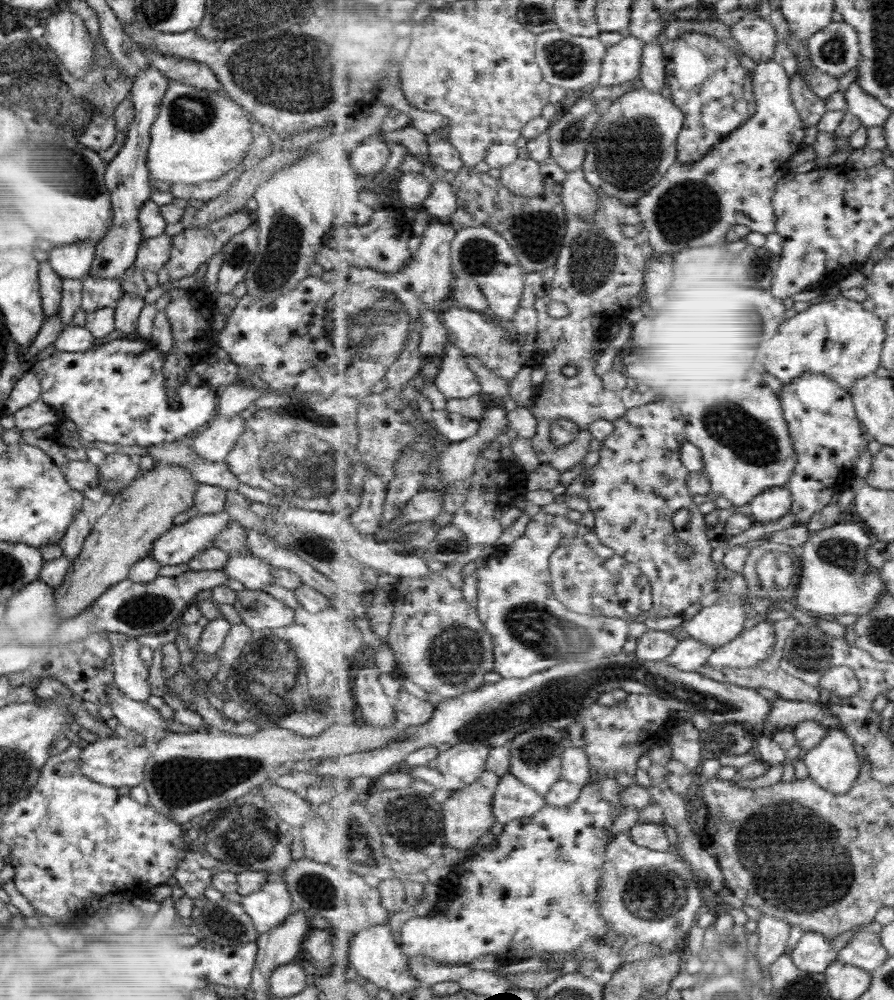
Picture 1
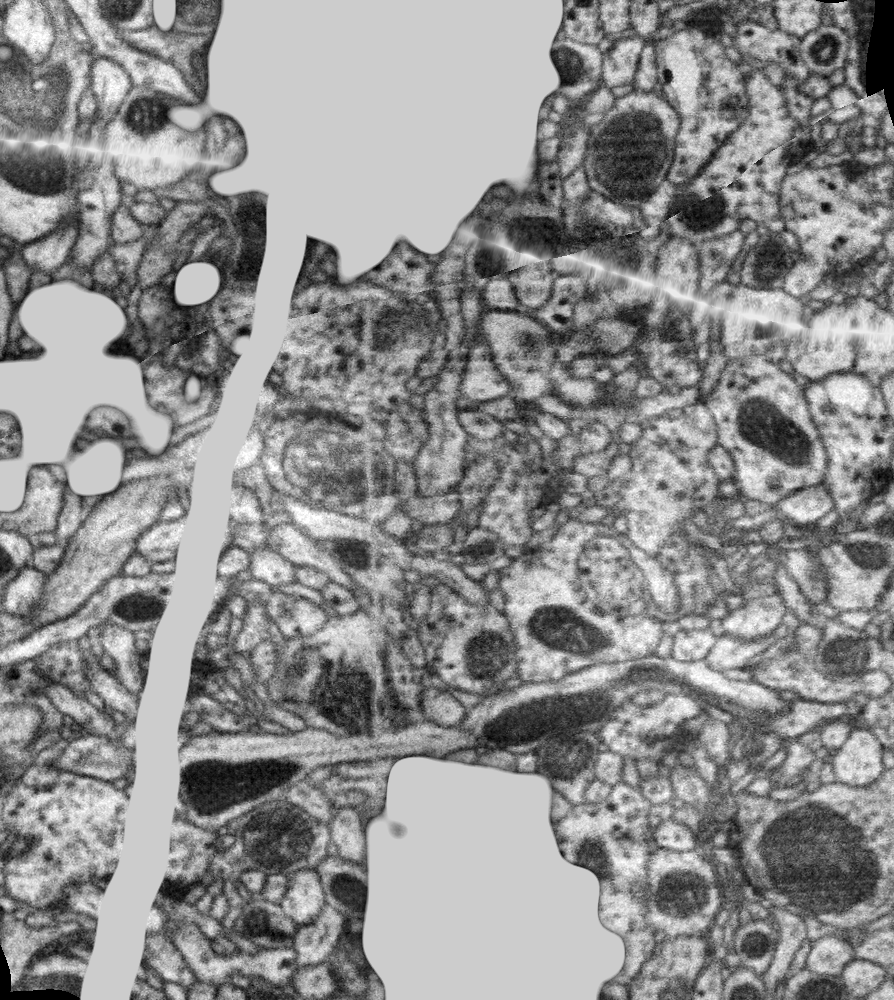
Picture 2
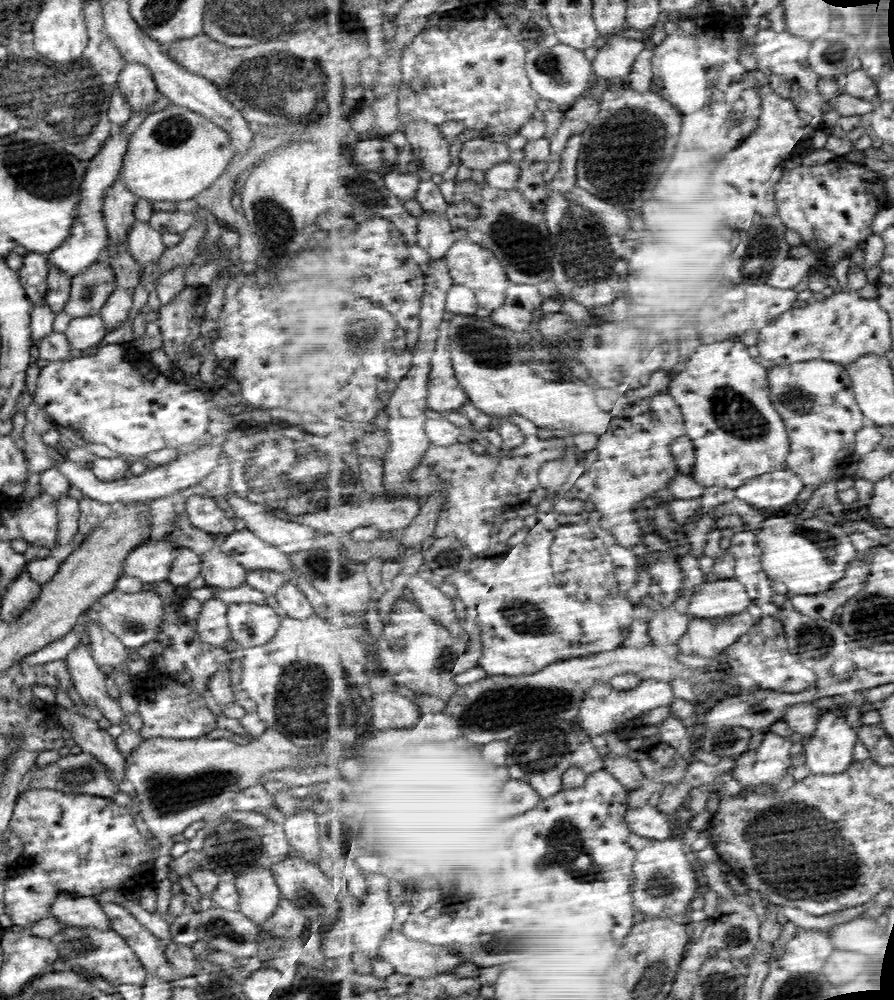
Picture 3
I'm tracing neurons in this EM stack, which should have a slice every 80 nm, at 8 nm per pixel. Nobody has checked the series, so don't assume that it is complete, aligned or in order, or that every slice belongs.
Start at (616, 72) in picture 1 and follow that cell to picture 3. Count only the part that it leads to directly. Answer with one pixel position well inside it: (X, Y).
(615, 60)

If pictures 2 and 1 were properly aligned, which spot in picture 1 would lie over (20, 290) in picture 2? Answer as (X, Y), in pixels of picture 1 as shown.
(48, 291)

